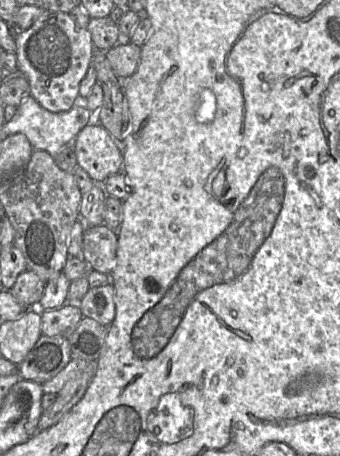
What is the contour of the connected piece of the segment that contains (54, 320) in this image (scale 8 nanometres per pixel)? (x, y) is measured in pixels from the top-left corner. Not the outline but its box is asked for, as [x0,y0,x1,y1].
[41,303,83,338]

